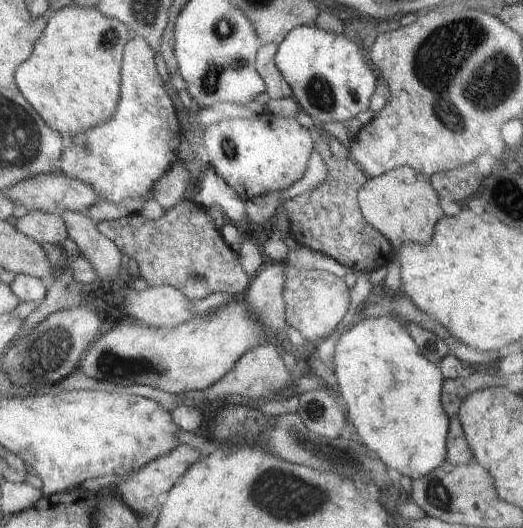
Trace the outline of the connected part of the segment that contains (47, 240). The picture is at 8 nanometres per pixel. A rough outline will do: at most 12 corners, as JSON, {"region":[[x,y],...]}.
{"region":[[27,211],[16,228],[41,245],[63,245],[68,225],[59,213]]}

